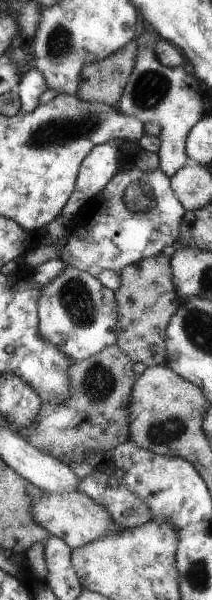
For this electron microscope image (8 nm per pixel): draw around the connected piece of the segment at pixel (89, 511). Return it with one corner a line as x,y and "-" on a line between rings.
44,491
40,498
32,500
32,516
37,524
40,524
46,532
60,538
70,546
70,549
78,549
88,542
112,536
118,532
119,527
114,524
110,514
94,503
86,494
75,491
68,494
54,494

